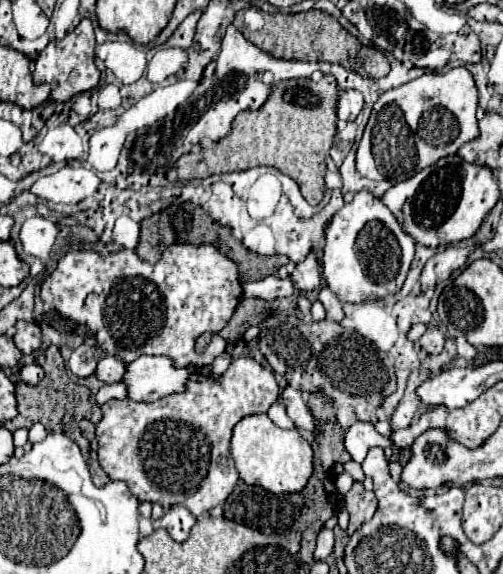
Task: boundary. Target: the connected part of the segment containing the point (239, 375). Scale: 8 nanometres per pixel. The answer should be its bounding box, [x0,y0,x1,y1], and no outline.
[96,357,280,515]

